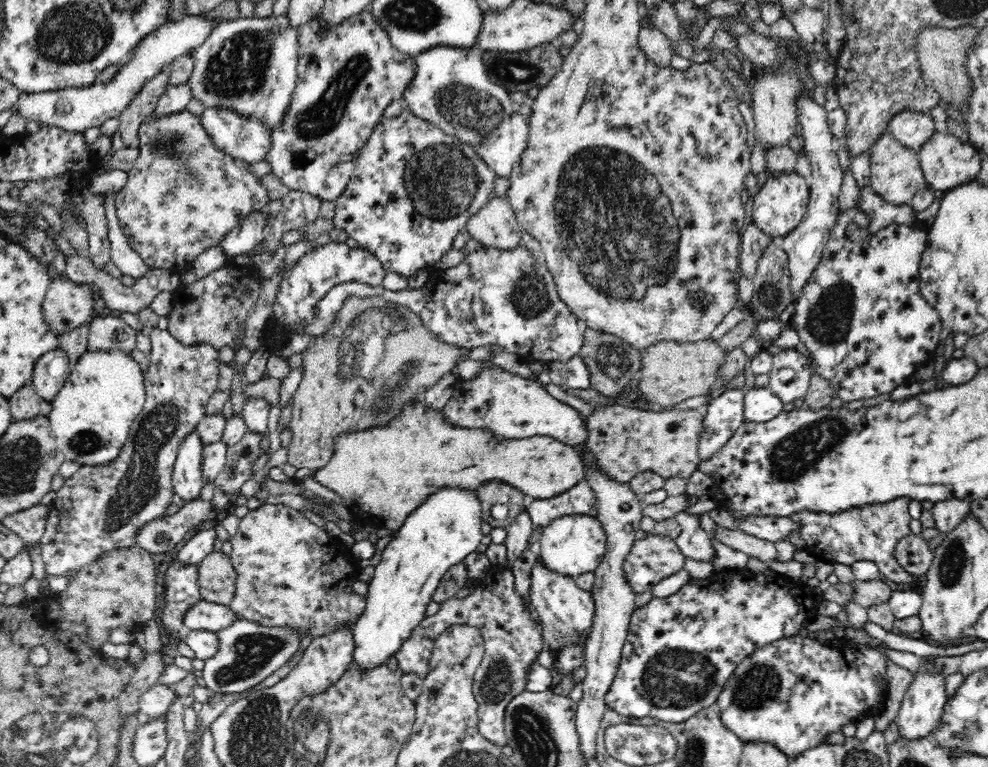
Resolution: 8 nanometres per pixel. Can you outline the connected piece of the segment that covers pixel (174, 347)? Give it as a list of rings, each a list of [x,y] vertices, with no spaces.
[[[151,328],[147,332],[151,340],[150,365],[144,375],[145,400],[142,412],[136,416],[130,429],[130,436],[124,443],[120,454],[110,463],[95,467],[81,465],[64,484],[56,490],[52,513],[48,515],[46,530],[39,541],[41,558],[45,573],[52,576],[68,576],[99,560],[103,553],[115,548],[130,548],[137,545],[138,529],[151,520],[166,514],[166,508],[172,502],[175,488],[172,484],[172,472],[176,450],[182,440],[195,430],[201,418],[206,416],[206,404],[210,396],[218,390],[219,366],[218,348],[207,342],[184,344],[170,335],[167,330]]]

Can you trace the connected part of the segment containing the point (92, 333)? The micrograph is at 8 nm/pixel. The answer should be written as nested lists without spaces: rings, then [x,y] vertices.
[[[99,314],[88,326],[90,352],[120,350],[128,355],[136,348],[137,332],[119,315]]]

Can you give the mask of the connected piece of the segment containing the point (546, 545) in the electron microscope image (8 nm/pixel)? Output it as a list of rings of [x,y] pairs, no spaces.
[[[564,515],[544,527],[540,540],[539,559],[545,568],[557,574],[574,578],[594,573],[606,553],[606,536],[600,521],[588,515]]]

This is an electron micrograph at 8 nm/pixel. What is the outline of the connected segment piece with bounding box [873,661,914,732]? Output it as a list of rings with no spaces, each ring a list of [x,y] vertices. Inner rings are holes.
[[[892,661],[887,663],[887,688],[888,698],[886,698],[884,710],[874,719],[874,727],[876,730],[884,731],[888,724],[898,715],[901,702],[907,688],[913,680],[914,675]]]

